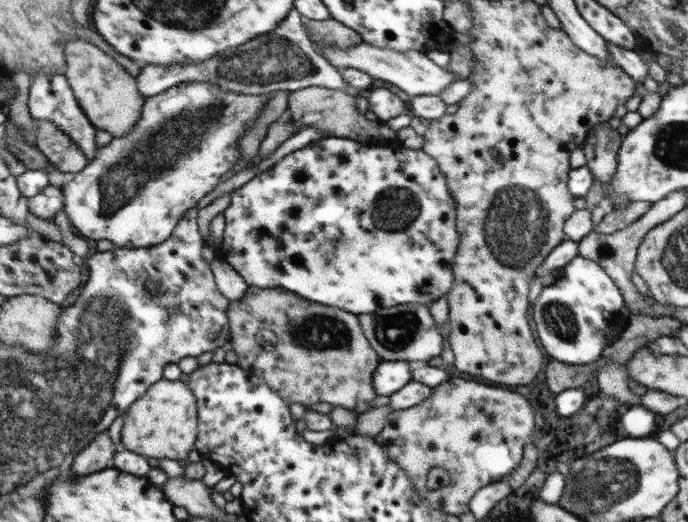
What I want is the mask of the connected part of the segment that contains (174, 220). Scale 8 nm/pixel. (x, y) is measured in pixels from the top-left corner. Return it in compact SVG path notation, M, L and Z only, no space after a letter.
M190 82L190 84L175 86L158 96L148 98L144 107L143 119L136 125L136 128L128 136L115 137L109 145L100 148L95 160L92 160L86 169L73 176L73 179L64 185L66 195L65 212L68 214L71 224L88 239L94 241L109 240L118 247L154 247L170 240L185 214L189 210L196 208L200 204L200 200L206 198L222 182L222 176L228 174L240 162L243 153L240 141L242 141L251 124L254 124L256 117L262 112L265 102L270 100L270 96L272 96L272 93L252 95L240 94L232 90L228 92L225 88L220 88L217 84L212 84L212 82Z

